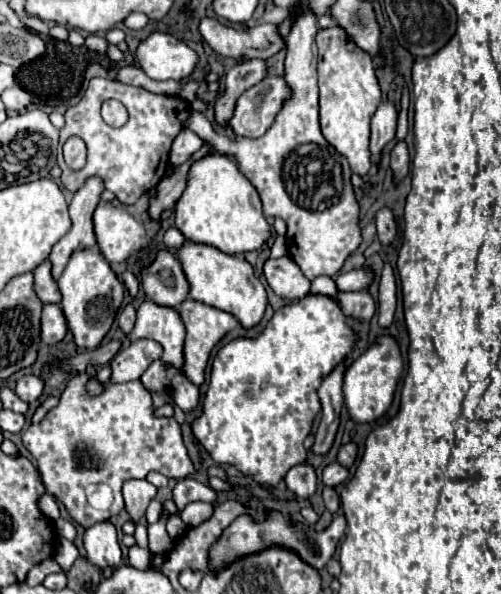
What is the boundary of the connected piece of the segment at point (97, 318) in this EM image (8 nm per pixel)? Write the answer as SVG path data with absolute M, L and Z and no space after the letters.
M77 250L63 276L59 278L59 290L61 290L61 310L67 320L67 328L73 334L73 340L77 348L81 350L95 350L105 334L109 332L115 314L123 302L125 286L117 278L117 274L111 270L107 260L101 256L99 250Z

